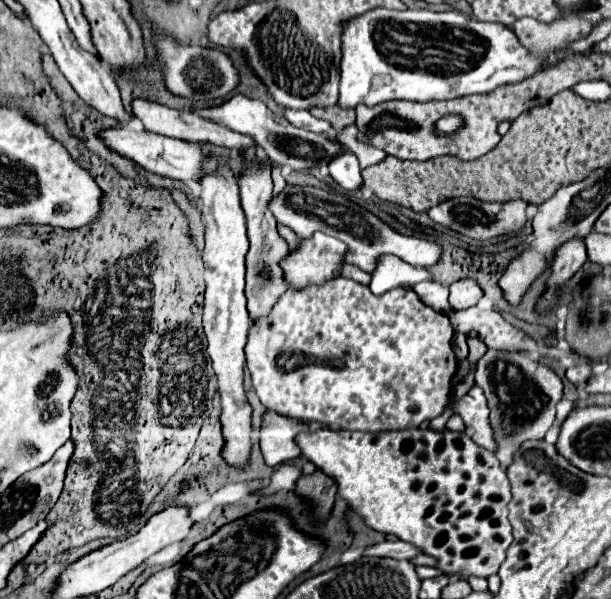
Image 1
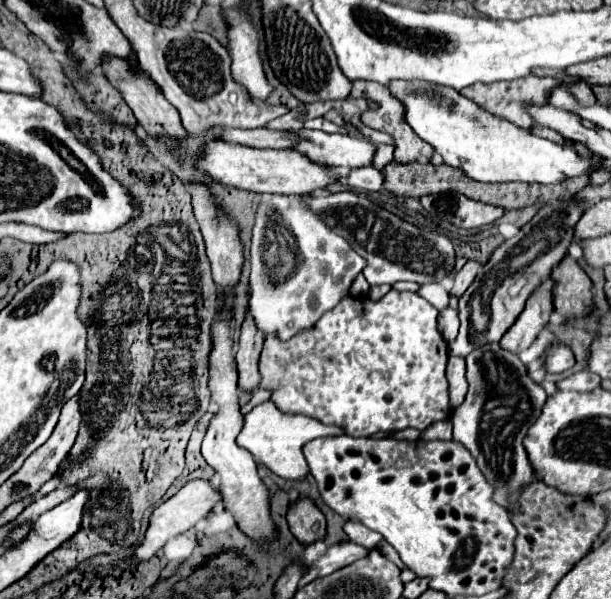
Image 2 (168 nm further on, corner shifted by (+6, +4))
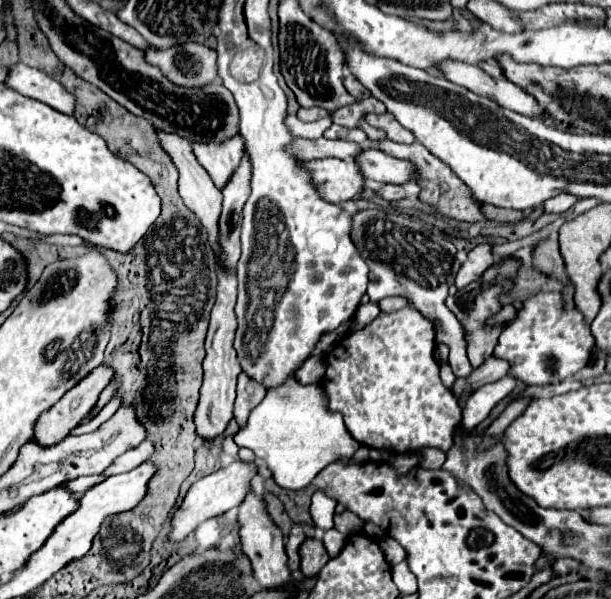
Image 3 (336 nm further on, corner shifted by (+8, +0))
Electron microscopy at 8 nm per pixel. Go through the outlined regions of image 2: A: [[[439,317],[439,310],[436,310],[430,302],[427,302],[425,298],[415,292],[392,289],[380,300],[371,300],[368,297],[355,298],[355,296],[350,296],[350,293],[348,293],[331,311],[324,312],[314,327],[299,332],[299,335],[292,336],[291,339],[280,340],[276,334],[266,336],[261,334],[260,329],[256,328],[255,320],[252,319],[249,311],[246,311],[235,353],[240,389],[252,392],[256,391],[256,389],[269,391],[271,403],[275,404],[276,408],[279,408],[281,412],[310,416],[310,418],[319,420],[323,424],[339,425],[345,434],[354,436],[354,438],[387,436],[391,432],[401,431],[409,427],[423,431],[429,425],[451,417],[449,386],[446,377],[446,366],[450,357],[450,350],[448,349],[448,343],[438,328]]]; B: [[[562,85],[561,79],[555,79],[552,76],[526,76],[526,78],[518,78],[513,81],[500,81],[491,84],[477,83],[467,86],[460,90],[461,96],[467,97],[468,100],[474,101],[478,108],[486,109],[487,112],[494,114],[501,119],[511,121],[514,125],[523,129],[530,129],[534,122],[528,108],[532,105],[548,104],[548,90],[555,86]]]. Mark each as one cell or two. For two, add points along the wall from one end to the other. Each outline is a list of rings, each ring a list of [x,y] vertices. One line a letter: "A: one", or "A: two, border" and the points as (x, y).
A: two, border (265, 336), (257, 358), (257, 368), (260, 376), (258, 388)
B: one

